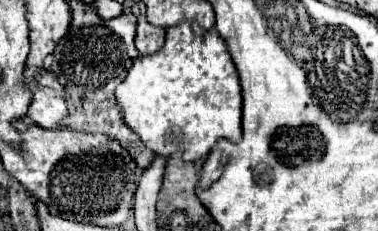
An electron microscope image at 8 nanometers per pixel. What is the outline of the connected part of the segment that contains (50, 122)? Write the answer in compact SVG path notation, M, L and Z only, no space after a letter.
M30 66L24 72L28 88L32 90L32 106L28 108L28 118L38 126L48 130L64 128L64 120L70 110L64 86L54 76L54 72L38 66Z

